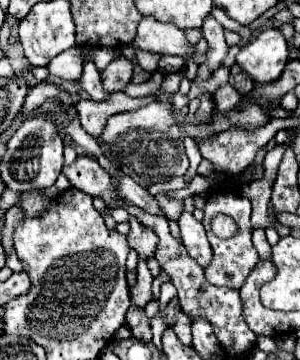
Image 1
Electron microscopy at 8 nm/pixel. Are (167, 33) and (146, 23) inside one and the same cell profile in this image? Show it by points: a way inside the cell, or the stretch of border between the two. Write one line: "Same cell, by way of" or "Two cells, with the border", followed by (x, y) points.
Same cell, by way of (157, 29)

